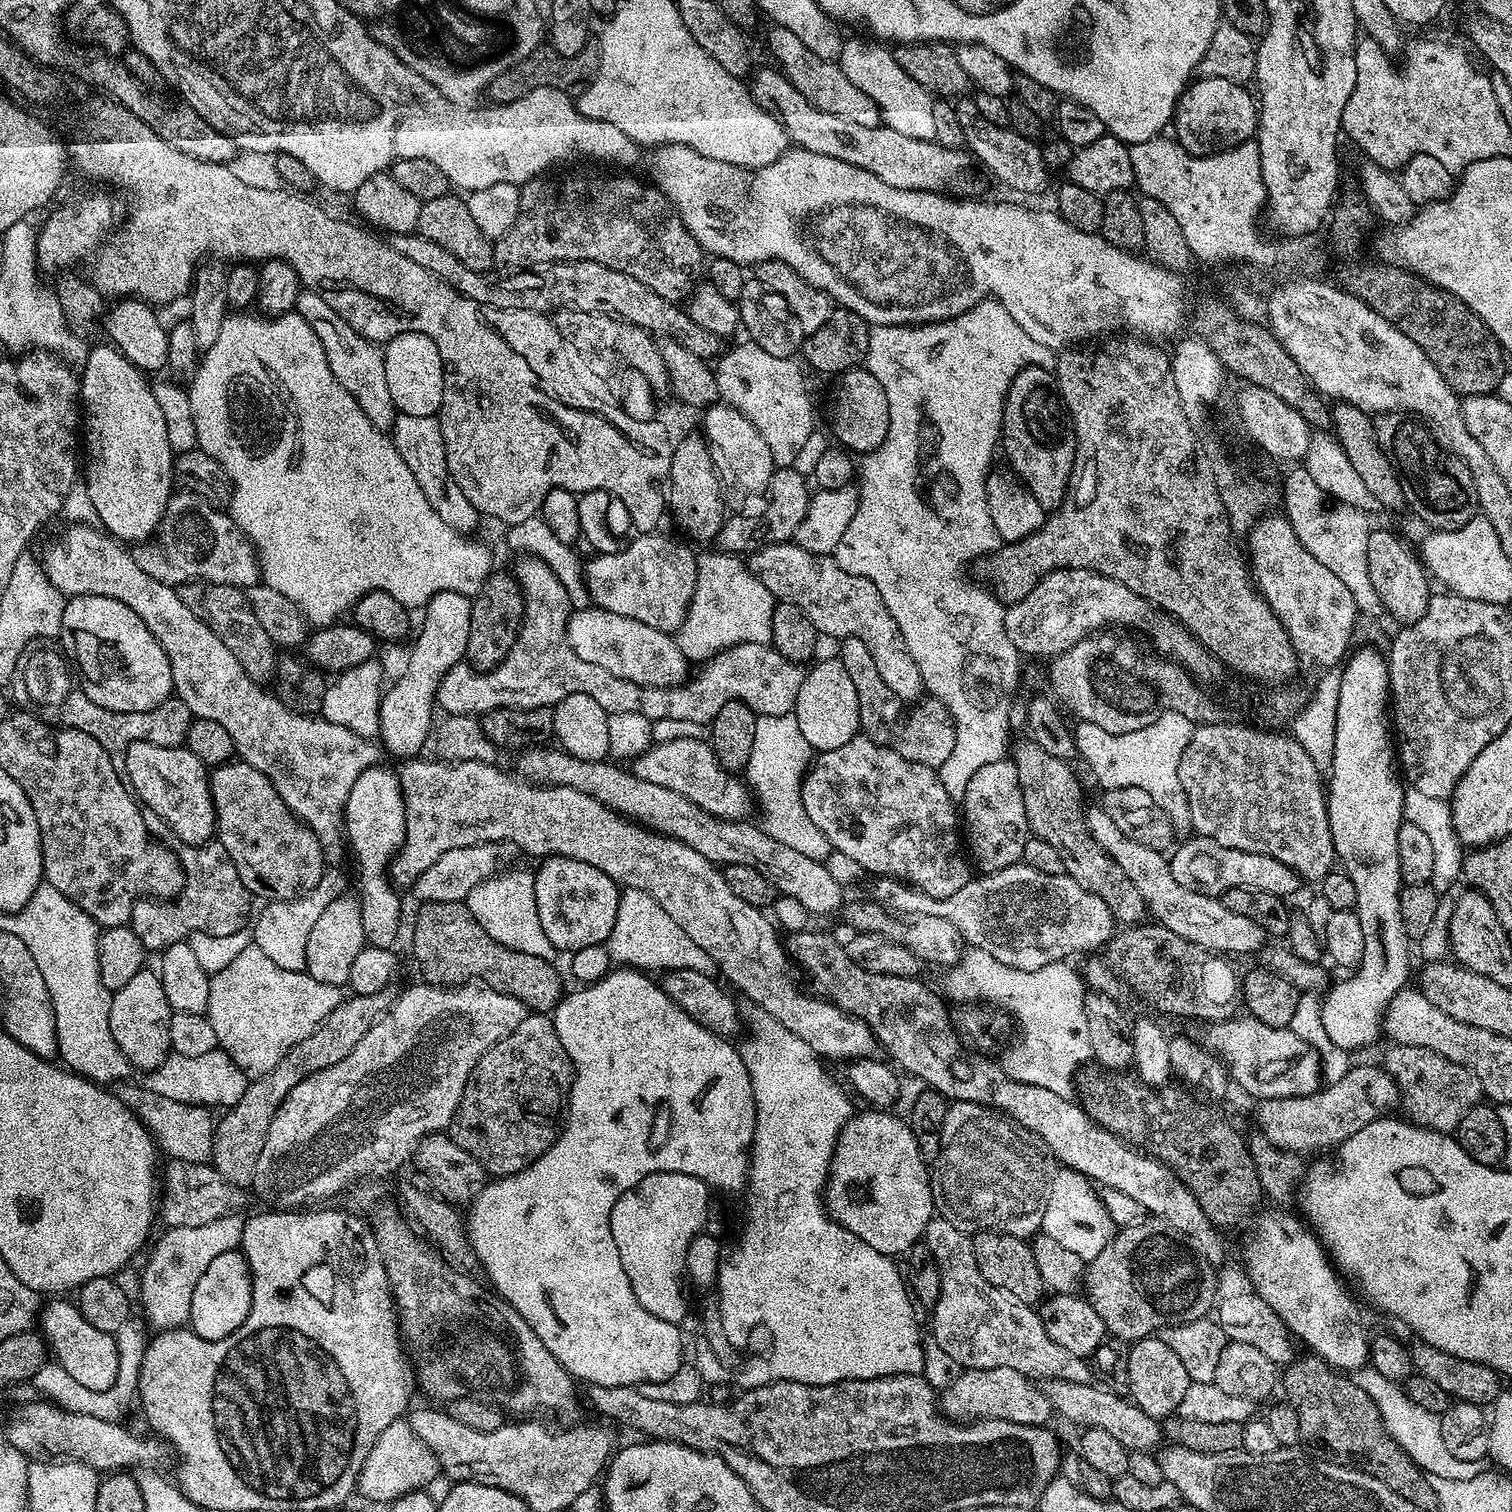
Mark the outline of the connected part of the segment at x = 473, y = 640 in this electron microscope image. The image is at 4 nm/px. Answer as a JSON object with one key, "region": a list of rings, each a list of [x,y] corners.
{"region":[[[493,571],[492,575],[485,579],[482,590],[475,593],[472,614],[466,660],[476,671],[490,672],[510,654],[520,633],[520,626],[524,623],[524,595],[515,575],[511,571]]]}

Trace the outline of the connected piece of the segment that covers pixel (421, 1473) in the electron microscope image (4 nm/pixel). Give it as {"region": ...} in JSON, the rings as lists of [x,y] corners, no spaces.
{"region":[[[401,1418],[390,1422],[390,1426],[378,1434],[378,1442],[374,1442],[374,1450],[370,1450],[370,1458],[366,1458],[360,1471],[358,1492],[368,1500],[391,1502],[409,1496],[412,1492],[427,1489],[427,1484],[434,1483],[436,1476],[440,1475],[440,1463],[430,1446],[426,1446],[426,1442],[414,1434],[407,1419]]]}

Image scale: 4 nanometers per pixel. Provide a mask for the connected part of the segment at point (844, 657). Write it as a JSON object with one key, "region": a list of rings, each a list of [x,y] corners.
{"region":[[[848,636],[845,640],[839,641],[838,647],[838,657],[842,665],[846,666],[846,671],[854,682],[855,693],[858,694],[863,735],[869,736],[875,744],[894,750],[894,754],[902,754],[902,758],[910,762],[918,762],[927,768],[939,770],[942,762],[950,758],[950,750],[954,750],[956,741],[956,726],[946,706],[934,698],[928,698],[915,706],[906,707],[905,701],[898,699],[890,690],[890,686],[882,682],[882,674],[878,674],[878,666],[874,666],[870,650],[866,650],[866,646],[858,642],[858,638]]]}

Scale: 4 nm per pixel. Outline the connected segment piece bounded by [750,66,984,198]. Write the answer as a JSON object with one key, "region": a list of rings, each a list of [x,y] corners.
{"region":[[[772,66],[759,68],[755,69],[750,80],[754,102],[783,126],[795,147],[814,150],[814,154],[826,154],[828,158],[842,158],[842,162],[870,170],[874,178],[882,178],[882,182],[898,186],[898,190],[949,192],[960,198],[983,193],[980,191],[984,188],[984,180],[976,173],[977,165],[967,151],[949,148],[947,143],[936,140],[906,138],[906,134],[898,134],[887,126],[857,126],[841,116],[826,114],[826,110],[818,110],[818,106],[806,102],[783,72]]]}

